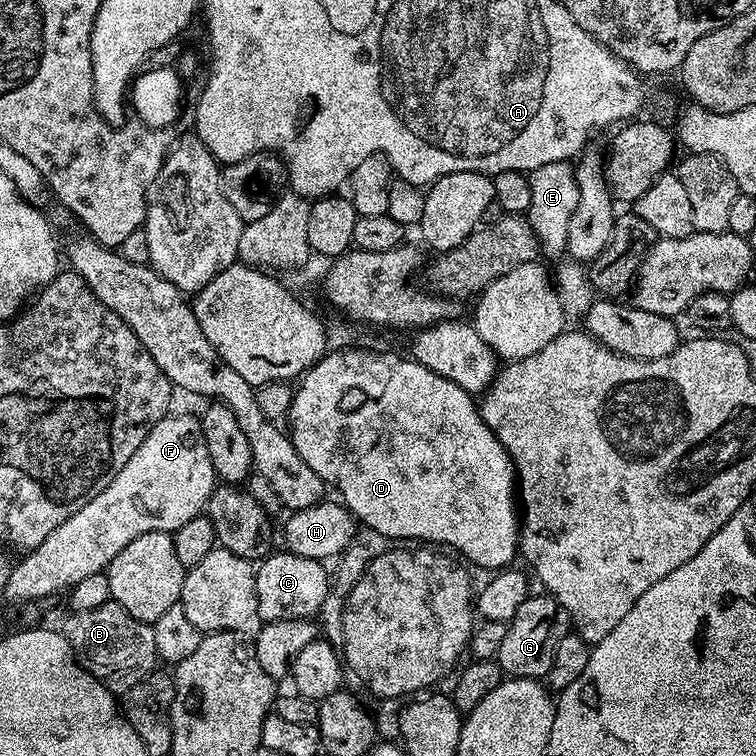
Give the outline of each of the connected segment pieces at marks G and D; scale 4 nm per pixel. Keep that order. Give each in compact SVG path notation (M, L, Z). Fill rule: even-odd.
M529 594L526 602L518 606L518 614L514 614L514 618L507 621L506 638L502 638L502 646L498 646L494 657L505 677L521 676L527 680L540 680L547 677L550 662L554 662L554 650L562 635L560 620L567 621L568 612L553 596L539 595Z
M348 348L345 352L329 351L313 368L304 373L299 384L292 397L292 406L288 409L286 421L292 445L298 450L306 466L310 466L314 474L322 477L325 485L332 487L333 484L340 491L339 499L344 507L363 527L372 528L378 534L388 536L392 542L427 542L432 546L449 544L465 556L463 559L469 565L477 564L480 568L503 570L515 561L512 559L517 559L521 521L518 519L516 470L512 466L508 451L480 417L473 393L462 390L462 386L450 382L448 378L442 378L440 374L434 374L434 370L422 366L417 360L403 360L400 356L387 356L384 352L363 352L360 348Z

